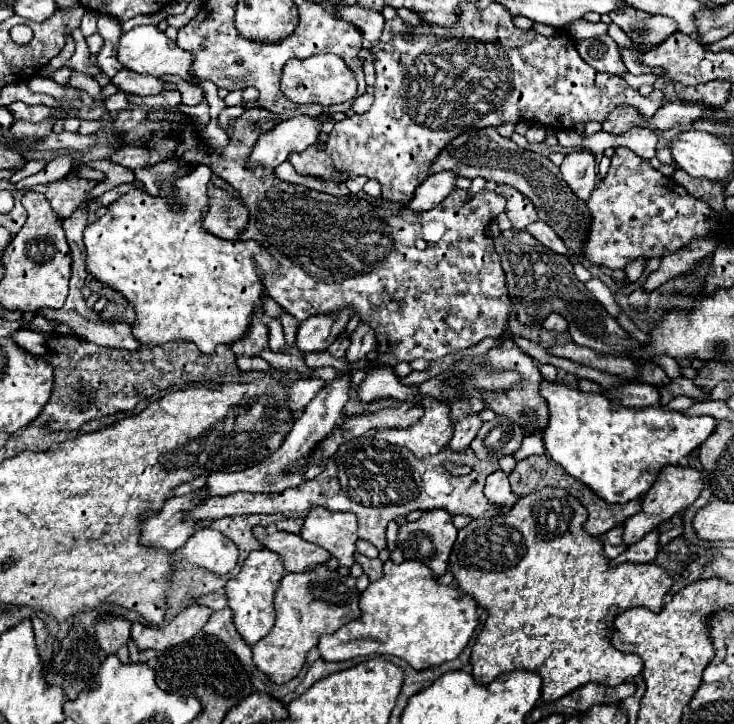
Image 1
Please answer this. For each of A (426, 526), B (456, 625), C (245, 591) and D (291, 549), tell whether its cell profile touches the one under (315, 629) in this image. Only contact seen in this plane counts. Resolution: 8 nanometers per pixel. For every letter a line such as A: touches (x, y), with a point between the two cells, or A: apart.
A: apart
B: touches (345, 623)
C: touches (274, 611)
D: touches (305, 570)

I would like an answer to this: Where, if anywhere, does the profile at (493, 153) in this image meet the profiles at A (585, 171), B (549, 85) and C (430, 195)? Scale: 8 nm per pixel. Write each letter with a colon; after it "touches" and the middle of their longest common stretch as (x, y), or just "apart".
A: touches (570, 187)
B: touches (454, 138)
C: touches (446, 170)

